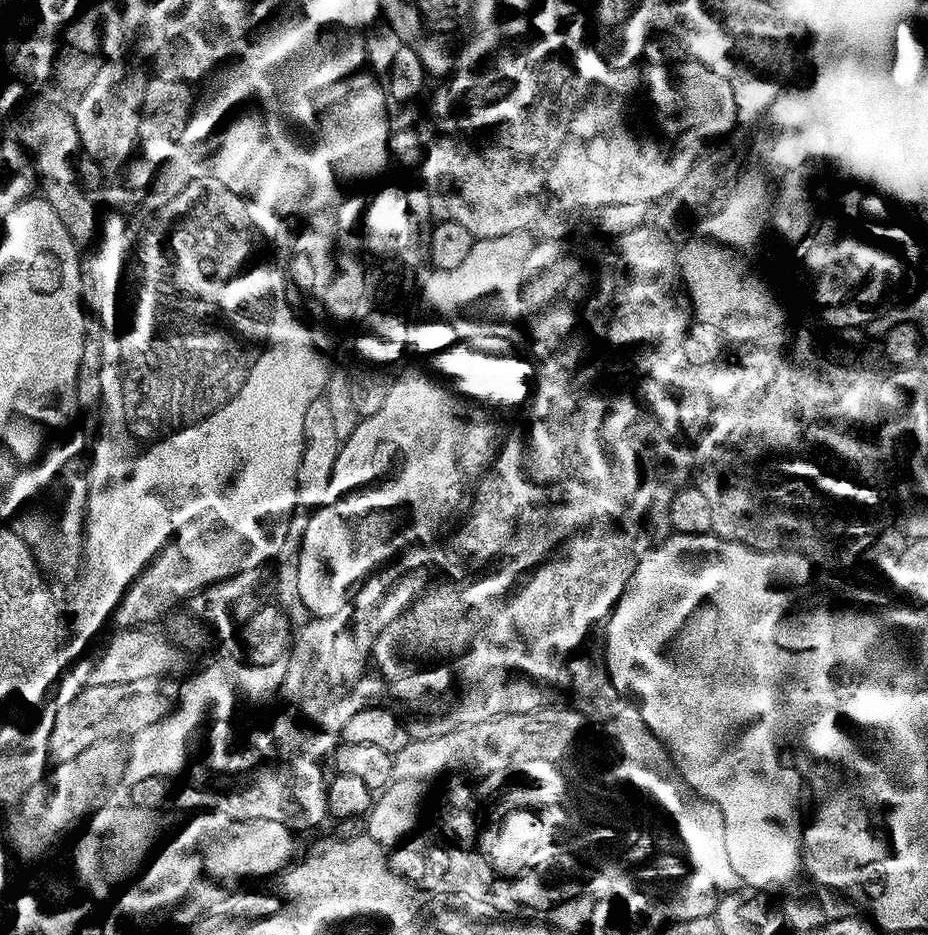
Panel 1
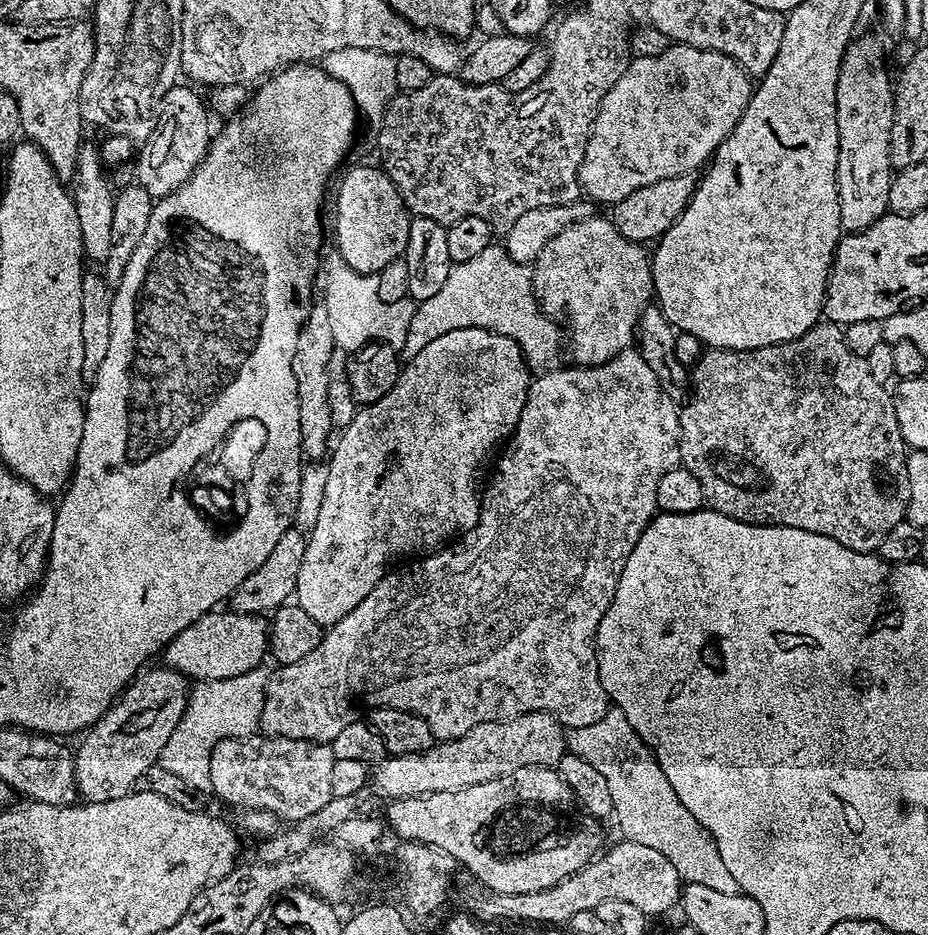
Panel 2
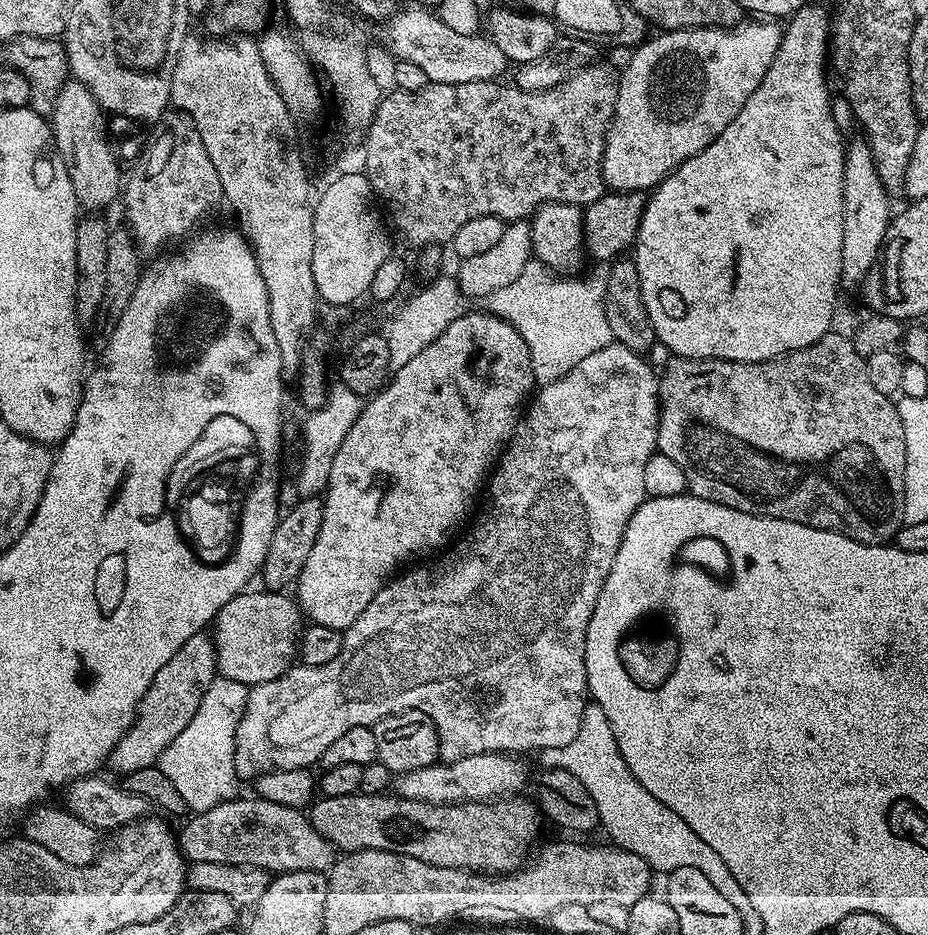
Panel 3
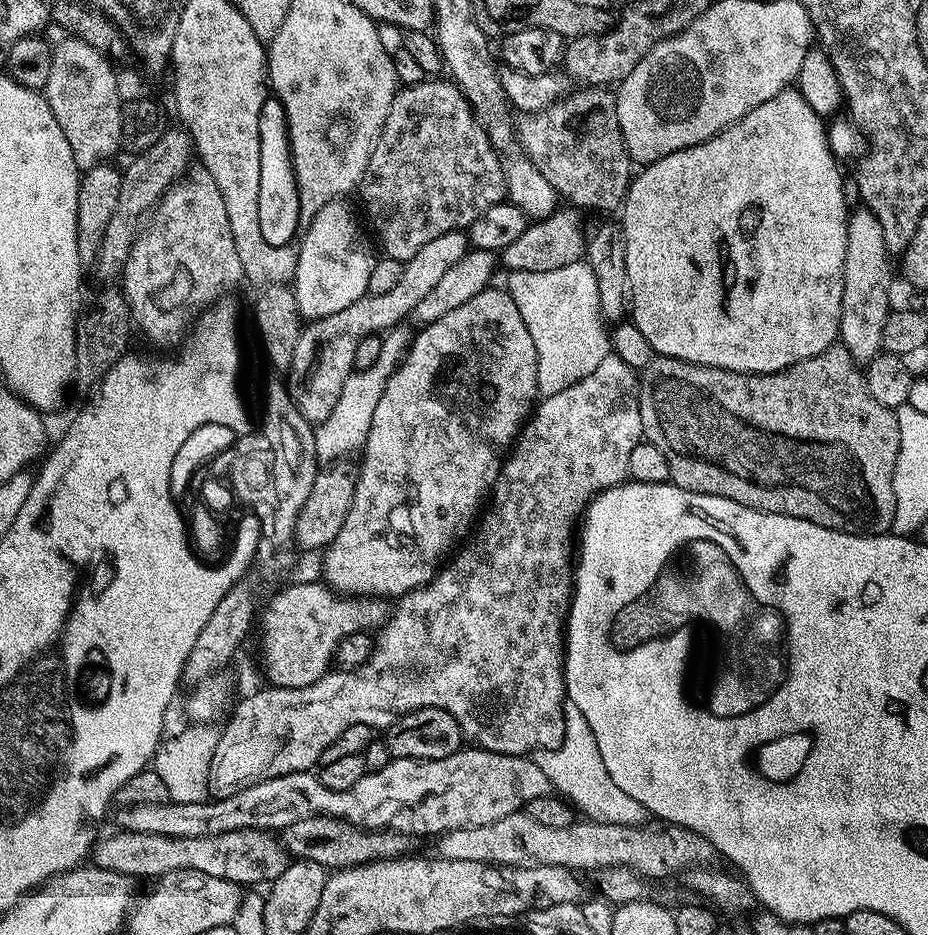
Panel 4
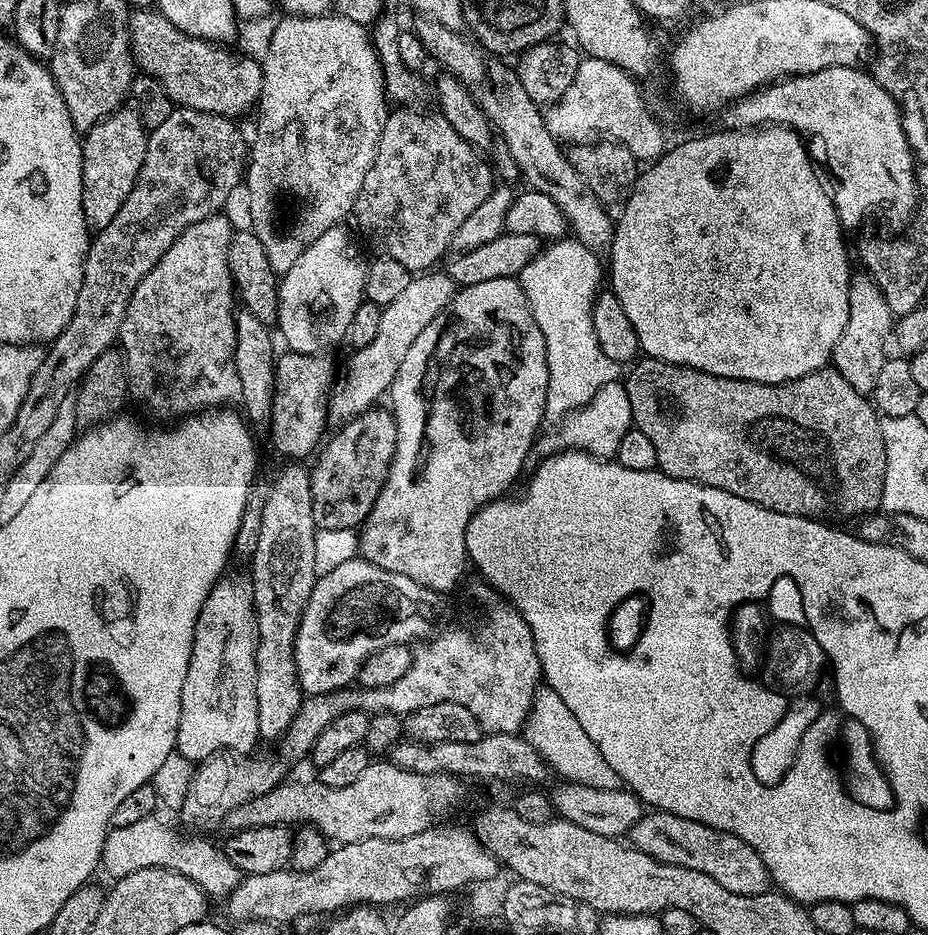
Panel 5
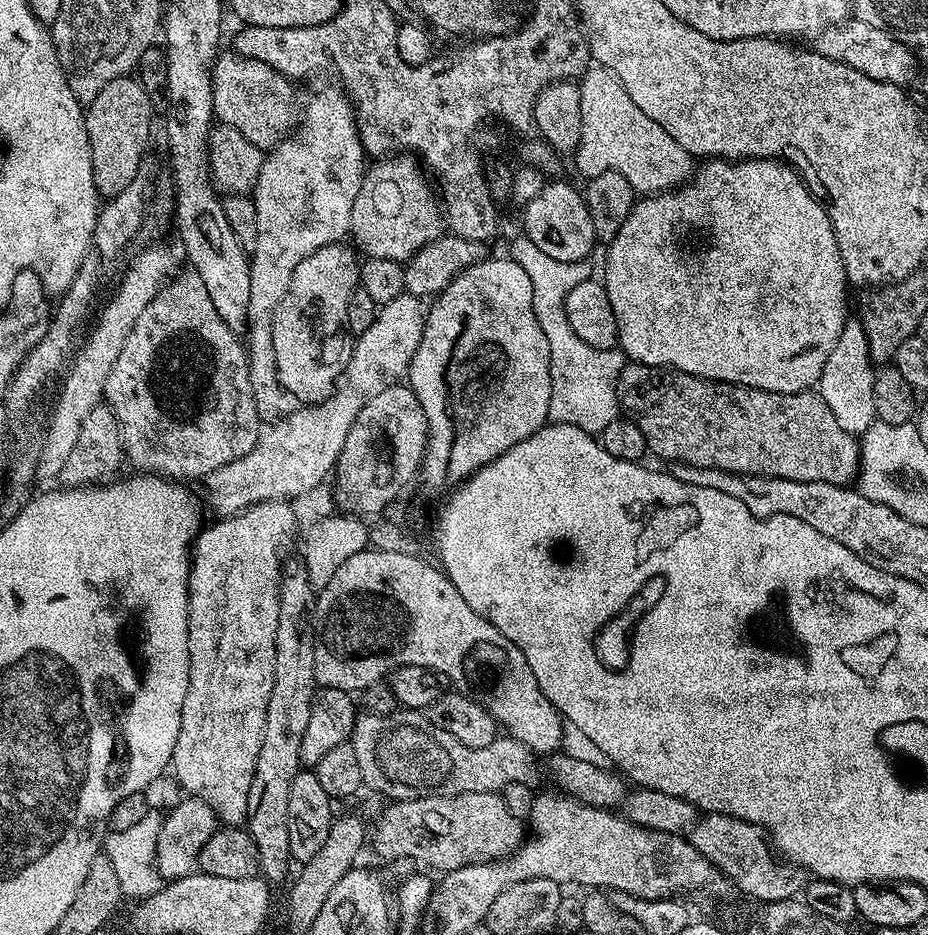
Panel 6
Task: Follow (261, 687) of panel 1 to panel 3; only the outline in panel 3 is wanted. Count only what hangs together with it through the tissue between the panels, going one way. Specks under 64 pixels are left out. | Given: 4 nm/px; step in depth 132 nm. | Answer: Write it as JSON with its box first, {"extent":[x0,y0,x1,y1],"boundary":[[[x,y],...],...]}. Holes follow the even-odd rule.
{"extent":[158,676,249,813],"boundary":[[[220,676],[210,682],[194,718],[162,752],[158,766],[193,813],[201,813],[238,796],[238,777],[234,766],[236,731],[248,701],[249,685]]]}

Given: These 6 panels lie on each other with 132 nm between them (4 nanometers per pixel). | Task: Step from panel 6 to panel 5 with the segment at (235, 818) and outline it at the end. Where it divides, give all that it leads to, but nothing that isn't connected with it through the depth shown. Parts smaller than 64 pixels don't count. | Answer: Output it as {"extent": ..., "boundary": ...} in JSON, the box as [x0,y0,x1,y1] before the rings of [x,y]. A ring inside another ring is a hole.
{"extent":[176,575,260,762],"boundary":[[[225,575],[216,581],[215,586],[210,590],[202,610],[198,614],[198,622],[194,626],[194,642],[192,643],[192,653],[190,662],[186,670],[186,682],[182,682],[182,706],[180,707],[180,721],[178,722],[178,734],[176,735],[176,751],[185,756],[187,760],[199,762],[207,760],[209,756],[217,754],[241,754],[248,752],[260,740],[258,730],[258,690],[256,689],[256,639],[258,630],[256,629],[256,607],[254,606],[254,594],[252,593],[252,581],[247,575],[231,576]]]}

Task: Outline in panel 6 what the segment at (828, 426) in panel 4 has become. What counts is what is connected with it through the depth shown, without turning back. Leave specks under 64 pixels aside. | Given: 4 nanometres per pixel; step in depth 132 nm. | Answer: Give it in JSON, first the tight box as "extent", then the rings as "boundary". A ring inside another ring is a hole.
{"extent":[616,362,861,485],"boundary":[[[635,362],[625,363],[620,381],[616,387],[620,395],[621,409],[636,423],[638,430],[646,437],[649,453],[654,457],[661,456],[667,462],[677,464],[689,464],[690,466],[702,466],[703,468],[717,468],[727,472],[737,472],[747,476],[773,476],[774,478],[790,478],[794,482],[830,482],[831,484],[851,485],[857,479],[860,470],[860,447],[861,441],[851,436],[842,426],[838,426],[838,418],[826,406],[826,402],[815,391],[795,392],[794,394],[774,394],[757,388],[747,388],[741,384],[727,384],[717,380],[707,380],[694,374],[677,372],[670,368],[651,368],[645,364]]]}

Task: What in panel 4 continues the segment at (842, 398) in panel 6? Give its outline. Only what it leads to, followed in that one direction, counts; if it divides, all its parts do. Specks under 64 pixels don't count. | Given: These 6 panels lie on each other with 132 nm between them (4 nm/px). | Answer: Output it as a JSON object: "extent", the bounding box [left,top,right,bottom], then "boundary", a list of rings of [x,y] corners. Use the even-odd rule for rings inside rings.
{"extent":[839,206,892,366],"boundary":[[[860,206],[848,217],[846,234],[846,262],[844,263],[844,289],[842,290],[842,318],[839,343],[855,358],[857,365],[867,366],[880,355],[884,343],[882,329],[890,311],[888,299],[892,292],[892,264],[882,238],[882,226],[869,208]]]}

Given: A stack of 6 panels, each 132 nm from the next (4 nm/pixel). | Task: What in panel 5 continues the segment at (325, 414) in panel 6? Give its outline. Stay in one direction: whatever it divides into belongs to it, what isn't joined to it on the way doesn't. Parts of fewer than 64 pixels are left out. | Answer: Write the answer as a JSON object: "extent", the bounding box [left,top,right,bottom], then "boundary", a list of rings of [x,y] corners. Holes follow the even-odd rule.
{"extent":[327,270,458,426],"boundary":[[[429,270],[423,274],[413,275],[410,286],[406,286],[405,292],[394,298],[394,302],[382,307],[382,322],[378,325],[378,335],[370,346],[362,346],[351,353],[348,365],[342,374],[335,377],[335,383],[331,387],[331,395],[328,397],[327,419],[333,425],[343,426],[348,421],[373,407],[380,395],[391,389],[394,378],[398,374],[398,366],[402,366],[402,358],[414,346],[414,338],[438,318],[438,314],[444,310],[452,297],[456,295],[458,286],[442,270]]]}

